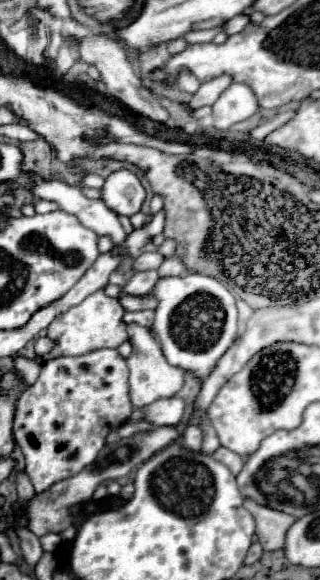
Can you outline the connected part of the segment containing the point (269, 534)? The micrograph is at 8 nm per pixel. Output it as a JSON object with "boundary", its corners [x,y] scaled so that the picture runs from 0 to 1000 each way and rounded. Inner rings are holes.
{"boundary":[[[769,862],[763,872],[781,879],[781,886],[800,897],[800,924],[825,952],[856,952],[888,945],[894,917],[925,900],[925,893],[831,872],[806,872],[794,862]]]}

